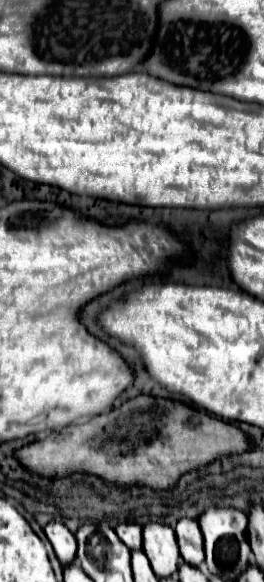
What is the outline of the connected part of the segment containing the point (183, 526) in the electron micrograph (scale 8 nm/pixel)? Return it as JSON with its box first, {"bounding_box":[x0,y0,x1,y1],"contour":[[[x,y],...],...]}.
{"bounding_box":[174,518,204,566],"contour":[[[180,518],[174,532],[178,538],[182,558],[192,566],[204,562],[204,540],[198,522],[194,518]]]}

